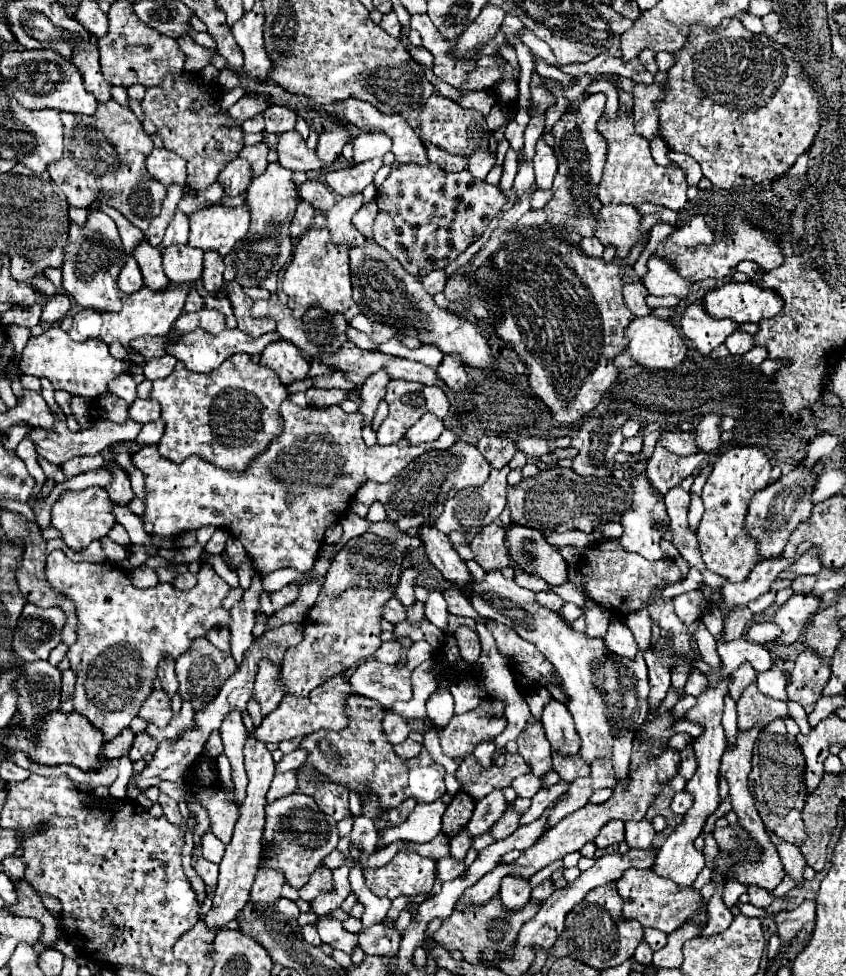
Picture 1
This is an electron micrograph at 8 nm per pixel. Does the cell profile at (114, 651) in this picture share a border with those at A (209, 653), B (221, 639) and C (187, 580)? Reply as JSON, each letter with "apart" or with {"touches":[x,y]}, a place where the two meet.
{"A":{"touches":[189,647]},"B":{"touches":[216,628]},"C":{"touches":[184,590]}}

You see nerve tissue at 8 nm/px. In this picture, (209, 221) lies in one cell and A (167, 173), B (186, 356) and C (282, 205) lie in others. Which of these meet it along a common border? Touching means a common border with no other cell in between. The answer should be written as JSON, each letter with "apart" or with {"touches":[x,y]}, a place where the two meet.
{"A":"apart","B":"apart","C":{"touches":[245,235]}}

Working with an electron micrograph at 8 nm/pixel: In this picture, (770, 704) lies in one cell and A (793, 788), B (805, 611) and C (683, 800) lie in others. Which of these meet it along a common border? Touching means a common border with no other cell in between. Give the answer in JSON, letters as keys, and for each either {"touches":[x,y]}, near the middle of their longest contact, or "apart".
{"A":{"touches":[770,722]},"B":"apart","C":"apart"}

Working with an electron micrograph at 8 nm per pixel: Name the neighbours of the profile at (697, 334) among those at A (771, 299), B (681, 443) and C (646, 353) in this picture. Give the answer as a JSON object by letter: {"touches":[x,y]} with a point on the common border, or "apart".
{"A":{"touches":[717,318]},"B":"apart","C":{"touches":[683,335]}}

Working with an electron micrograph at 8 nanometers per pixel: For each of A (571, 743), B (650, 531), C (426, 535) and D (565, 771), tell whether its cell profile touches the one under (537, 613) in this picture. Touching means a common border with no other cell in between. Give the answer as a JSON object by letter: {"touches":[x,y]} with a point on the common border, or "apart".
{"A":{"touches":[574,727]},"B":"apart","C":{"touches":[466,584]},"D":{"touches":[584,761]}}

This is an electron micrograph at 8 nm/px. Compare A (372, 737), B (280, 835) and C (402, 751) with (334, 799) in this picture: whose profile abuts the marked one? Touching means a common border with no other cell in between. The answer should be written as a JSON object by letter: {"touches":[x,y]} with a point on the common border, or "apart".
{"A":{"touches":[326,777]},"B":{"touches":[317,805]},"C":"apart"}

